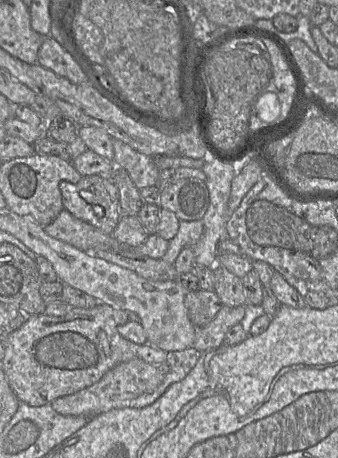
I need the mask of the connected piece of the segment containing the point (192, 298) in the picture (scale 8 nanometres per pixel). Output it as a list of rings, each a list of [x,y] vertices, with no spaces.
[[[214,291],[187,292],[184,304],[191,323],[196,328],[202,328],[209,324],[223,306]]]

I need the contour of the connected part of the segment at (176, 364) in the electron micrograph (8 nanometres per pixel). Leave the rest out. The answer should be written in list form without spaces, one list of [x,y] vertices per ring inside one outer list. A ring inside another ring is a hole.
[[[193,347],[168,352],[167,358],[160,364],[149,364],[141,359],[132,359],[120,363],[108,371],[97,383],[74,394],[60,397],[50,405],[64,416],[95,417],[123,408],[142,408],[156,401],[170,385],[183,379],[195,366],[201,352]]]

